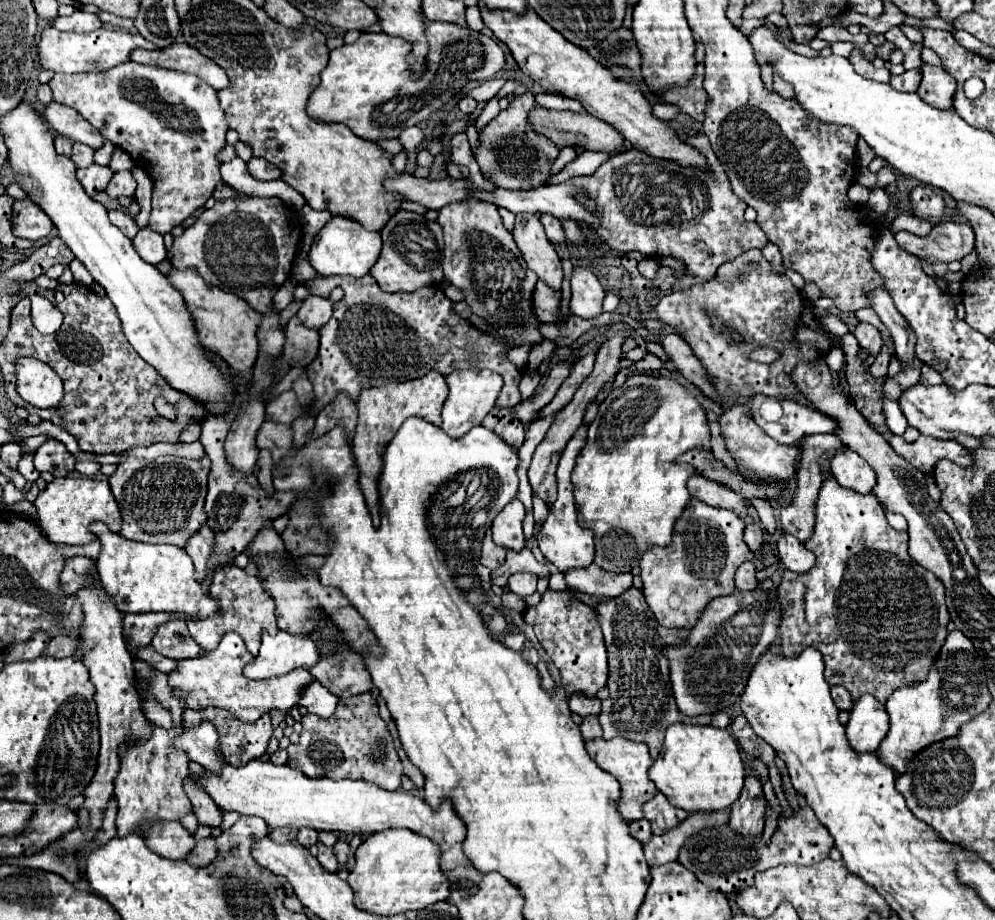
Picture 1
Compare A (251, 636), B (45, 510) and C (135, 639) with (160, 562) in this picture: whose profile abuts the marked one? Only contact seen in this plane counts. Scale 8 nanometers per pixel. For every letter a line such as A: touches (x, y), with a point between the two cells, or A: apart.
A: touches (212, 615)
B: touches (105, 523)
C: touches (157, 611)

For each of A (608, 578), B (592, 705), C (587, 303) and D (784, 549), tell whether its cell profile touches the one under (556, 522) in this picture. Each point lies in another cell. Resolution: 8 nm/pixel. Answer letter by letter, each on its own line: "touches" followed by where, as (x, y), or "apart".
A: touches (578, 567)
B: apart
C: apart
D: apart

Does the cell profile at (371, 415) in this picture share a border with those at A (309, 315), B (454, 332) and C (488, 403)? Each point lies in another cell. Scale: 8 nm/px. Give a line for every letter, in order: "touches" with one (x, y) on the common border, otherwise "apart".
A: apart
B: touches (400, 381)
C: touches (444, 401)

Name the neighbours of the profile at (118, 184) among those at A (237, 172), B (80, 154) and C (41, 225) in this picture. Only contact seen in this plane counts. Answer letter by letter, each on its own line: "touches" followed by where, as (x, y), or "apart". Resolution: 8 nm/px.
A: apart
B: apart
C: apart

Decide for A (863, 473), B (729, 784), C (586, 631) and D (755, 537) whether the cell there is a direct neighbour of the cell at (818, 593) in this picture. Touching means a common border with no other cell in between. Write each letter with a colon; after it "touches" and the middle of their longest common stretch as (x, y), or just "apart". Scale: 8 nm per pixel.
A: touches (847, 487)
B: apart
C: apart
D: apart

